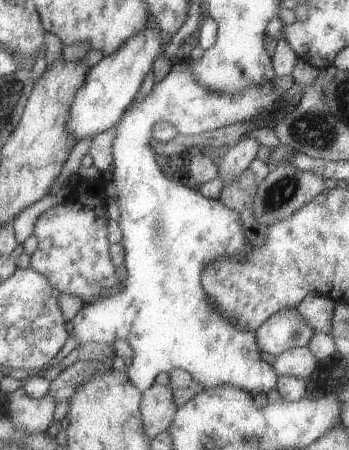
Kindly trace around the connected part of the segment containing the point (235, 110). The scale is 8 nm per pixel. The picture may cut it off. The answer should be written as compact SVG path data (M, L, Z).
M179 58L172 62L170 71L159 83L155 83L149 93L141 101L133 101L121 117L114 123L115 135L111 141L112 151L112 183L115 186L116 204L119 210L118 227L121 231L121 247L124 251L126 279L123 289L113 293L107 299L99 299L82 304L72 319L71 331L75 343L85 345L102 343L110 345L117 339L125 339L132 349L132 362L127 368L127 379L140 391L153 385L158 373L181 368L191 375L195 386L200 389L211 389L217 385L231 385L243 389L252 396L257 393L269 393L276 387L278 378L273 367L261 357L257 345L255 331L237 329L235 321L223 317L207 293L201 287L201 273L205 265L215 261L221 255L243 255L249 253L253 246L247 241L243 225L236 211L225 207L218 199L210 200L203 197L197 189L181 183L178 177L160 170L151 151L151 127L153 123L167 121L177 127L183 135L195 135L203 131L213 131L234 123L247 123L252 129L270 128L287 109L281 109L279 95L281 91L271 82L263 85L251 85L239 93L224 93L209 89L191 75L189 62Z

